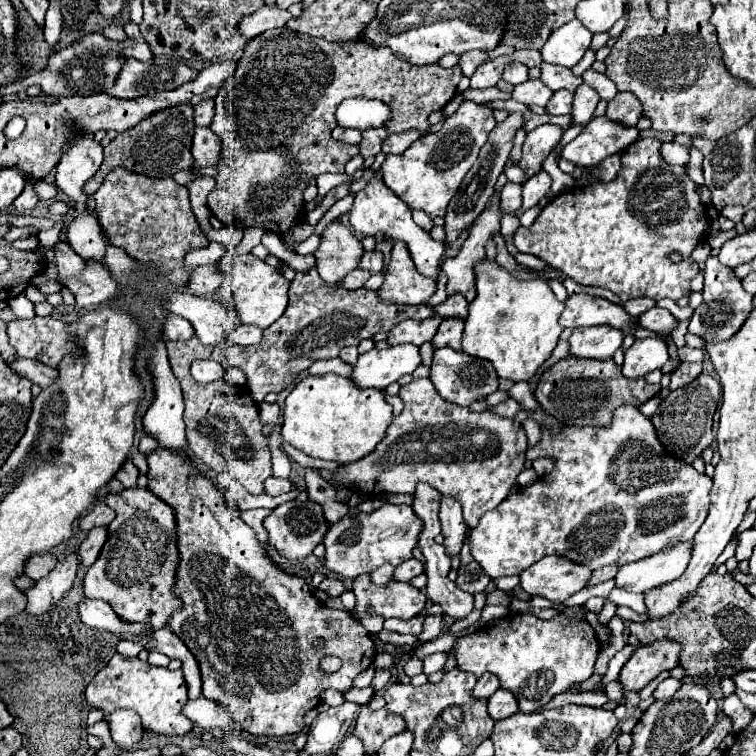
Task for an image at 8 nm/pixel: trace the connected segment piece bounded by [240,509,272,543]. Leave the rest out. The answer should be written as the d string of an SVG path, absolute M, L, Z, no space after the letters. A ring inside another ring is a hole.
M250 509L250 511L240 511L242 521L244 521L250 529L254 529L256 539L258 539L260 543L266 543L266 529L262 527L262 521L264 521L264 517L268 517L270 513L272 513L270 509Z

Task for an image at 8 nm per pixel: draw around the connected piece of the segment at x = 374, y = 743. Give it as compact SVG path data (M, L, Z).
M364 705L358 711L354 733L362 739L366 755L374 755L388 737L404 729L406 729L406 723L400 715L394 715L386 709L372 711L368 705Z

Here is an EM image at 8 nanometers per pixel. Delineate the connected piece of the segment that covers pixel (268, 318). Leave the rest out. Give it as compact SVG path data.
M252 253L234 257L234 263L232 263L230 271L226 271L226 281L220 287L220 293L224 297L228 297L228 287L230 287L230 295L234 299L234 305L236 305L236 311L238 311L238 317L240 317L242 323L266 329L278 317L282 317L282 313L286 311L290 281L276 271L278 271L276 267L266 265L264 261L256 259Z

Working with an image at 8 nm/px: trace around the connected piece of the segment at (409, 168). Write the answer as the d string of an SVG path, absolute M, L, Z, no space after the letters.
M464 101L454 115L450 115L438 133L414 141L402 155L386 155L382 163L384 183L410 207L422 209L430 217L444 217L450 199L456 195L460 181L478 157L480 147L486 143L488 133L496 125L492 111L474 101Z

